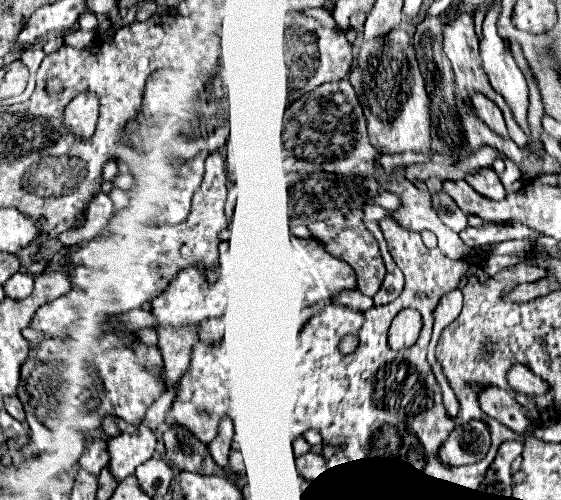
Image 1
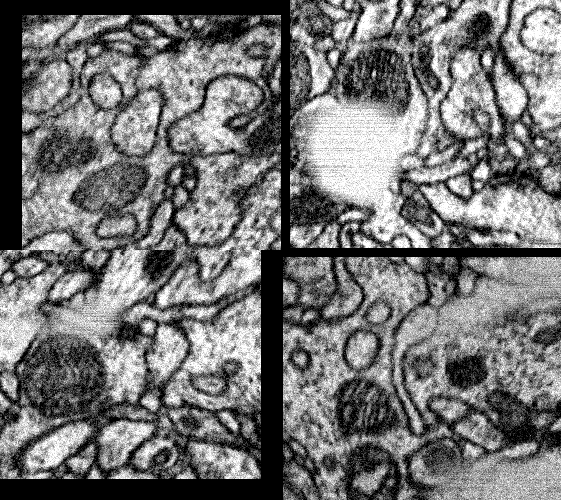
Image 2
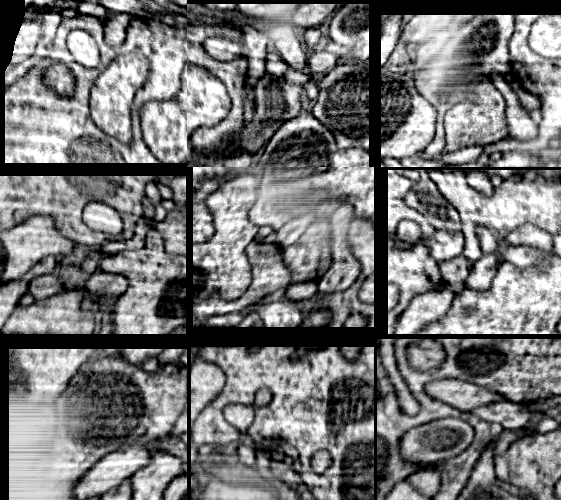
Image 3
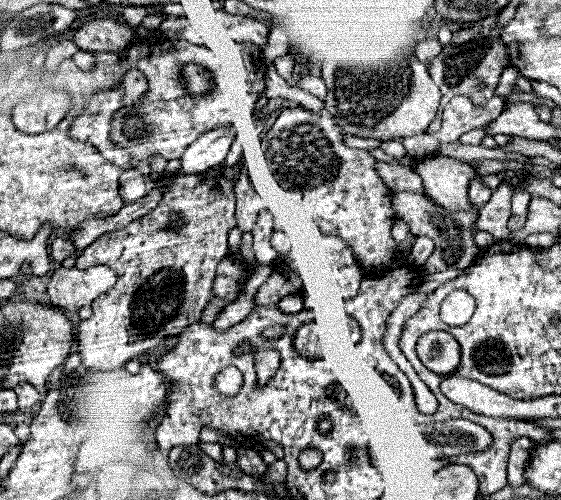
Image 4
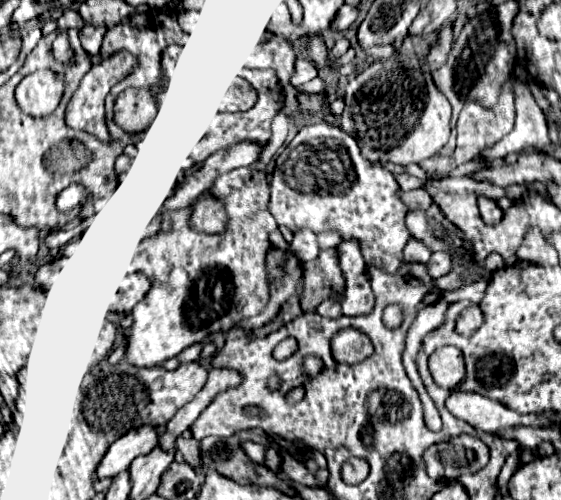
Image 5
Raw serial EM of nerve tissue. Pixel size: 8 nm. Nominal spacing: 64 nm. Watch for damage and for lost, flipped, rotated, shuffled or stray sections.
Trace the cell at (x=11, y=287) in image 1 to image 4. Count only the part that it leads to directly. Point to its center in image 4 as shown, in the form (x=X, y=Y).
(x=3, y=291)

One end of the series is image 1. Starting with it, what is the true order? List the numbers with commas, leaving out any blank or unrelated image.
1, 2, 3, 5, 4

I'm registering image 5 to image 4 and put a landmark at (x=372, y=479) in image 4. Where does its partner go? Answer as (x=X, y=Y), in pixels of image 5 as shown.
(x=418, y=486)

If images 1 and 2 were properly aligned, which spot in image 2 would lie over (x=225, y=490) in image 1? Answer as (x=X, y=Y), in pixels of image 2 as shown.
(x=244, y=455)

